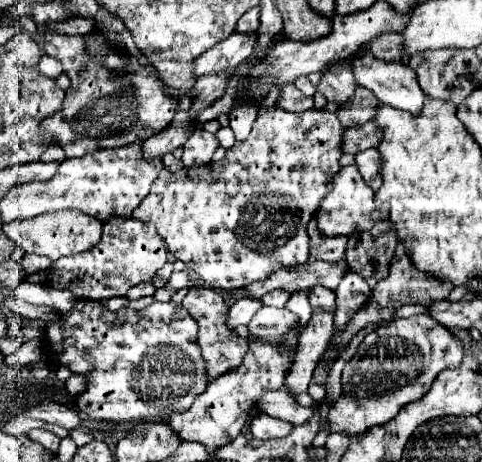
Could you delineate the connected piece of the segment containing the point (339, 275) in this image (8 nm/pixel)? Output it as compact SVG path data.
M309 257L305 265L281 267L273 271L267 279L251 283L249 287L243 287L243 291L249 299L259 299L273 289L285 289L293 293L295 289L311 289L315 285L323 285L335 291L341 279L343 279L343 261L327 263L327 261L317 261Z

